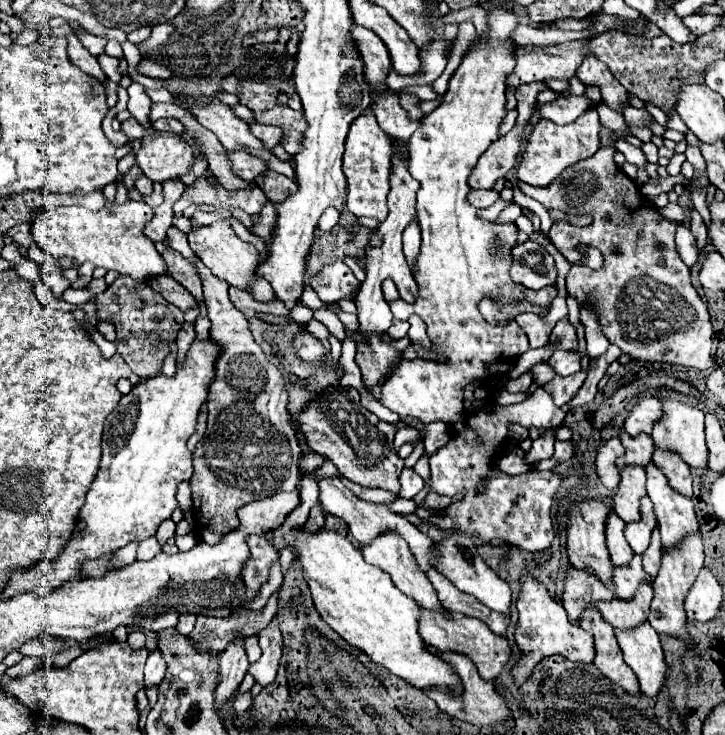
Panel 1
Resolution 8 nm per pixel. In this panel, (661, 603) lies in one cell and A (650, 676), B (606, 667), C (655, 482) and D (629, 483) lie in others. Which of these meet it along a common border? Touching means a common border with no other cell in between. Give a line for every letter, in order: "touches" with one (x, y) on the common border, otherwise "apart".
A: touches (653, 627)
B: apart
C: touches (680, 538)
D: apart

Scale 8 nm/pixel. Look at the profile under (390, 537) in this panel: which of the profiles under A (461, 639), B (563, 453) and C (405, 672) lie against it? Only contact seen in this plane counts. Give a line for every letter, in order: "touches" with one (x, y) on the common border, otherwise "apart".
A: touches (431, 609)
B: apart
C: touches (390, 578)

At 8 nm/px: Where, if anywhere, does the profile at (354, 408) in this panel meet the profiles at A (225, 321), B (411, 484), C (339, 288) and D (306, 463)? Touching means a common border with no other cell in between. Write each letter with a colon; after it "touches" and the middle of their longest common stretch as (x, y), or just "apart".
A: touches (296, 426)
B: touches (399, 481)
C: apart
D: touches (318, 453)

